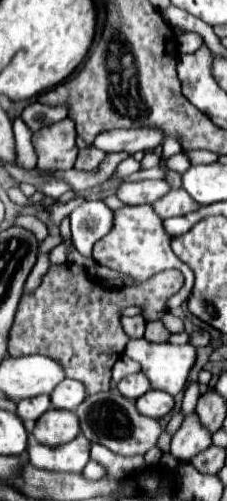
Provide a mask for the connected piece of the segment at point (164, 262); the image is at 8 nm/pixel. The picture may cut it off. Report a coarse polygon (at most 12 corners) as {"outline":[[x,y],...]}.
{"outline":[[151,205],[115,211],[115,227],[93,257],[137,285],[179,269],[177,309],[193,271],[171,251],[171,237]]}

